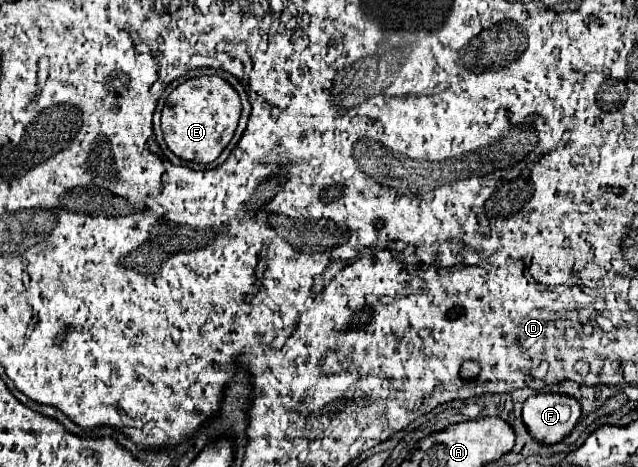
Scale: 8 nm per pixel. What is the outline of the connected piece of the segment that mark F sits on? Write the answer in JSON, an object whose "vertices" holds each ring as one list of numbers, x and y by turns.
{"vertices":[[538,393,526,399,522,421,534,441,540,445,556,445,580,421,580,403,568,395]]}

